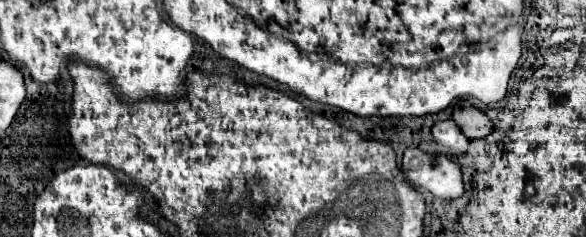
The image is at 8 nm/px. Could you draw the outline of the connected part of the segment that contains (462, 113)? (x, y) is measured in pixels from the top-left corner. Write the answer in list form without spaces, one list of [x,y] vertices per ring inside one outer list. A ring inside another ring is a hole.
[[[466,100],[456,102],[456,106],[452,110],[452,120],[458,124],[458,128],[462,130],[462,134],[468,140],[484,138],[492,130],[492,122],[480,110],[476,110],[474,106],[470,106]]]

